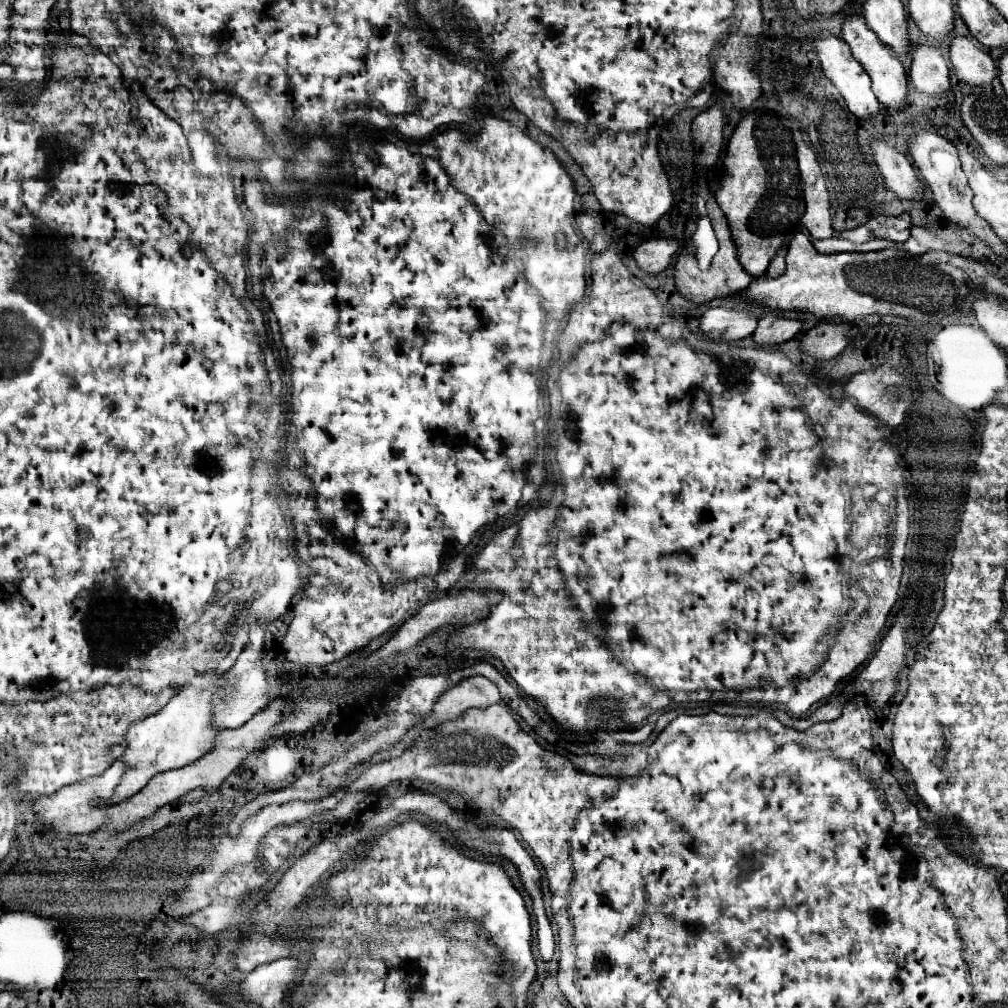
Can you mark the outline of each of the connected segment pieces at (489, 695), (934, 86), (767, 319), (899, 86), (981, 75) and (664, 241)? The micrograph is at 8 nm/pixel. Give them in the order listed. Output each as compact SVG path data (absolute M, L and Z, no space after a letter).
M483 676L465 678L463 682L441 694L427 722L443 724L449 720L457 720L467 708L487 708L497 702L501 702L501 696L499 688L493 682Z
M911 44L911 72L913 86L921 92L943 92L949 88L949 68L939 46Z
M765 310L759 318L759 326L753 334L753 340L761 346L777 346L801 334L803 320L783 318L775 310Z
M847 14L843 24L841 24L841 38L849 44L851 54L861 62L861 66L865 68L865 72L871 76L873 82L873 92L877 96L877 100L885 106L893 106L899 108L905 104L905 96L907 96L907 78L905 78L905 70L901 66L901 62L897 60L895 52L883 44L875 32L871 32L865 26L865 20L861 14Z
M955 36L949 54L957 78L967 84L989 84L997 76L991 56L971 36Z
M649 238L635 248L635 260L647 274L661 274L679 252L675 238Z

